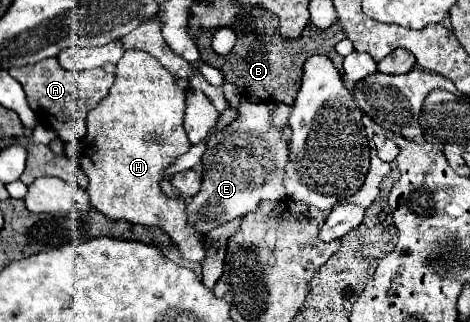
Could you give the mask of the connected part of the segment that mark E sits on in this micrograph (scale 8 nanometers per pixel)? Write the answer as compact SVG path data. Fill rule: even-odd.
M242 98L238 104L240 116L208 138L208 148L202 156L202 190L196 198L186 202L188 222L196 226L200 234L242 218L258 208L262 200L284 200L284 166L288 164L288 144L280 130L274 130L268 122L268 114L274 110L272 102Z

